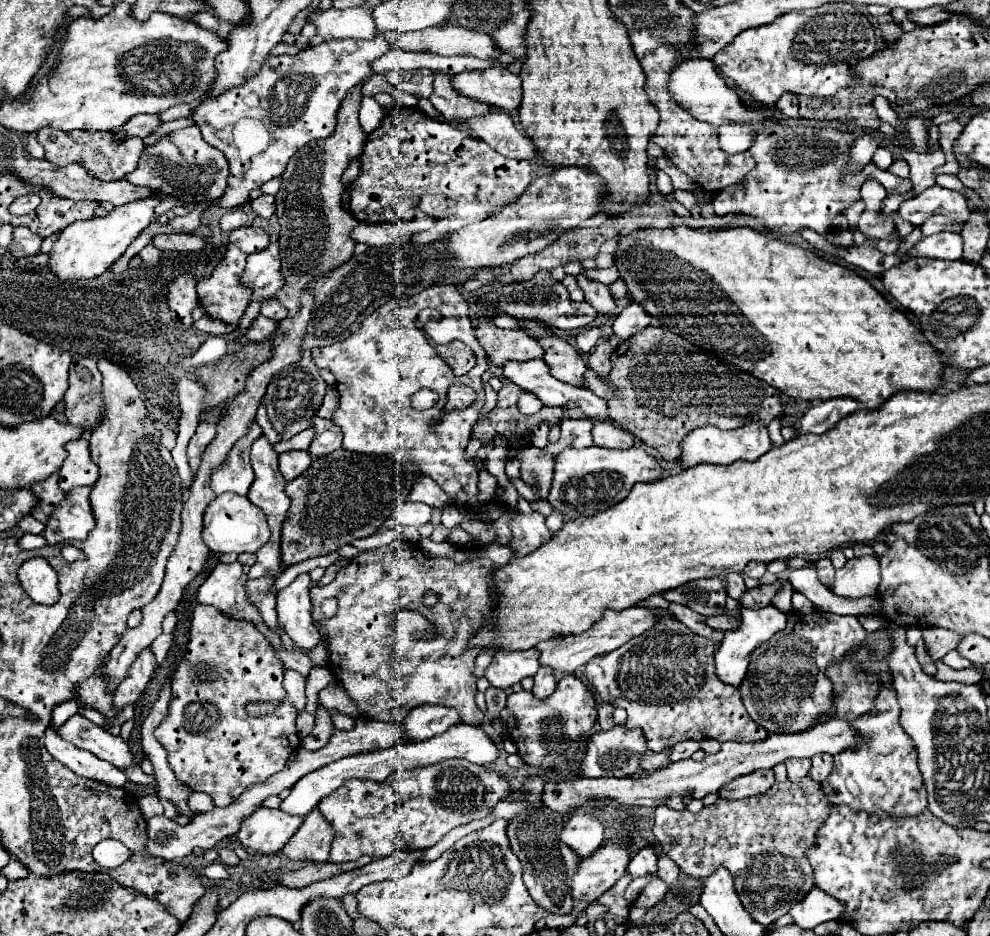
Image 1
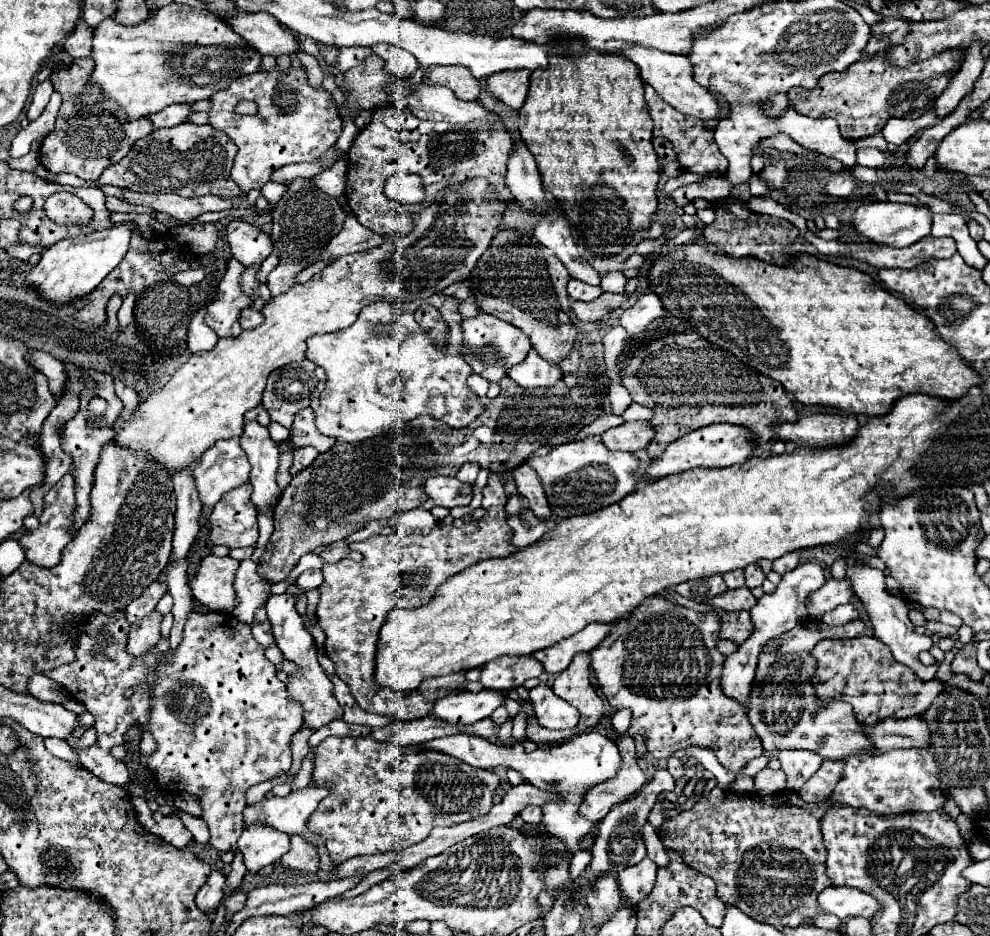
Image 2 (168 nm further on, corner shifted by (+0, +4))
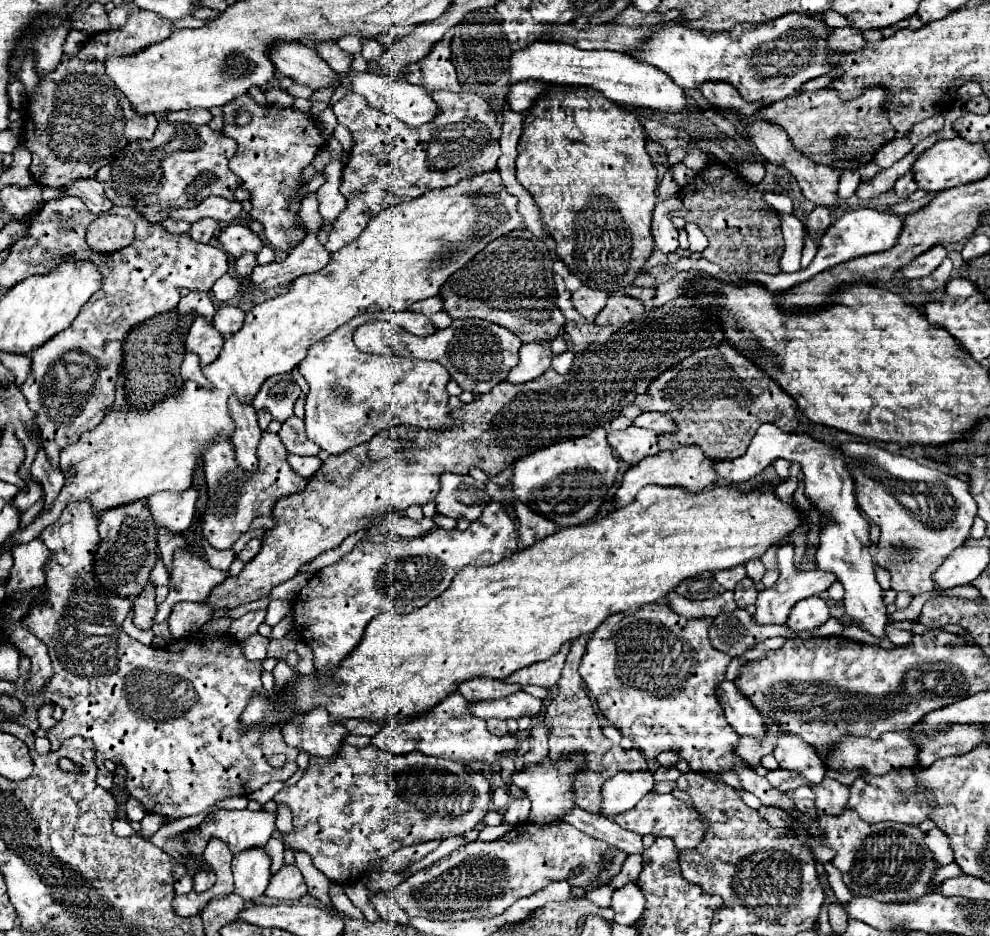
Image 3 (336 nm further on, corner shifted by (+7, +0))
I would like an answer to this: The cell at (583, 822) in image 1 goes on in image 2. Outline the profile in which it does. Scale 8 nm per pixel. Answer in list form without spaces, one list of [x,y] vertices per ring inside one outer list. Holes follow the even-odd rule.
[[[619,735],[617,745],[619,745],[619,751],[623,753],[623,769],[613,779],[595,785],[585,795],[585,799],[579,807],[579,815],[589,819],[591,823],[599,823],[613,805],[629,799],[647,781],[645,771],[637,765],[633,737]]]

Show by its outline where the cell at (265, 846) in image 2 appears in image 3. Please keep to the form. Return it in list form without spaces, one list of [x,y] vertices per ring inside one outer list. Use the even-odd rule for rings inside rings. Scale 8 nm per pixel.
[[[248,849],[248,853],[238,853],[232,859],[234,873],[234,893],[244,901],[254,901],[260,897],[270,881],[270,857],[264,849]]]

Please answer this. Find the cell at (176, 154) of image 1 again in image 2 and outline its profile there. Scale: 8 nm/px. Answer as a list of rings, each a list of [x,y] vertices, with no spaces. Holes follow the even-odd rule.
[[[179,123],[169,129],[155,129],[139,139],[123,161],[109,165],[97,181],[87,181],[87,187],[115,185],[139,189],[143,193],[177,193],[181,197],[217,195],[231,199],[241,195],[241,189],[229,175],[235,153],[235,143],[211,125]]]

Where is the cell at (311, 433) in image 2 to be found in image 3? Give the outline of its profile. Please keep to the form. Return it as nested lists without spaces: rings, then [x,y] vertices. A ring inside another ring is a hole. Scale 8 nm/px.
[[[294,415],[284,421],[278,435],[280,435],[284,447],[288,449],[288,453],[294,453],[294,455],[318,455],[320,453],[320,447],[312,445],[312,441],[308,441],[308,437],[304,433],[304,421]]]

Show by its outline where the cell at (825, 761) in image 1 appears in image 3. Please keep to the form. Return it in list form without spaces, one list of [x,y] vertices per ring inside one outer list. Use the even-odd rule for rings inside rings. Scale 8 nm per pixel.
[[[828,777],[812,785],[812,791],[816,793],[816,809],[818,815],[842,815],[850,797],[850,791],[846,785],[840,785],[838,781],[828,781]]]

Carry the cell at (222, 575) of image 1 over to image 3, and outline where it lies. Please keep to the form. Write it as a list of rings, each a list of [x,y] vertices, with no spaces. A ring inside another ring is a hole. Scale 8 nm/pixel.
[[[184,547],[174,553],[172,569],[170,569],[170,583],[168,583],[168,597],[158,605],[155,623],[166,620],[171,608],[180,601],[194,601],[204,603],[208,593],[226,579],[228,573],[218,571],[208,565],[208,561],[194,557]]]

